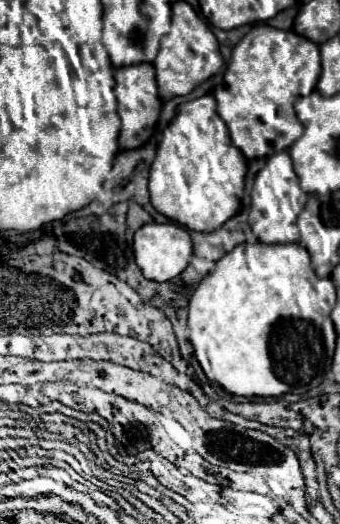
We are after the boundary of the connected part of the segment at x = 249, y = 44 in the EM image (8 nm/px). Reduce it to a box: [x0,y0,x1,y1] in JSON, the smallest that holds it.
[213,25,320,159]

